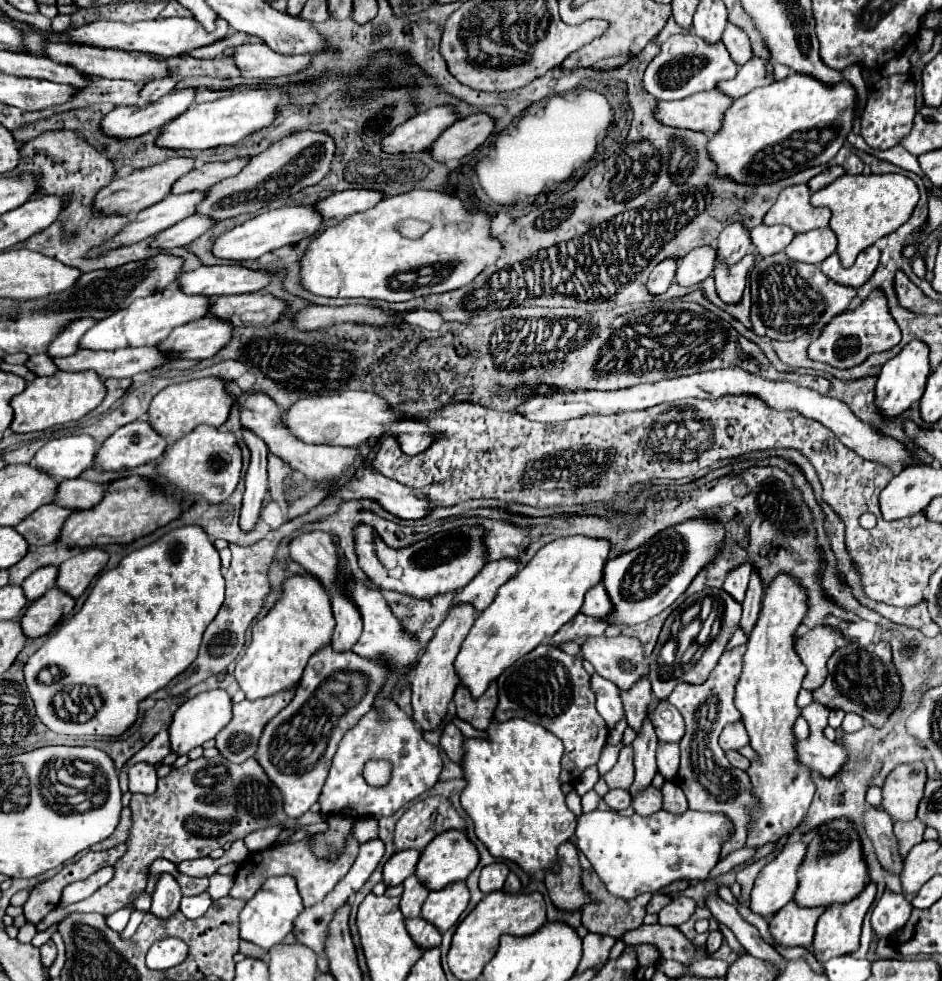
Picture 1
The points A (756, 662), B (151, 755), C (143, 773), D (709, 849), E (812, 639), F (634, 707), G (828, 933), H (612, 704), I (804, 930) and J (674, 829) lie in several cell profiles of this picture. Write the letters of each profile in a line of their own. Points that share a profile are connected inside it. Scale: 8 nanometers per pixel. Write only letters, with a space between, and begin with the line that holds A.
A
B
C
D J
E
F
G
H
I

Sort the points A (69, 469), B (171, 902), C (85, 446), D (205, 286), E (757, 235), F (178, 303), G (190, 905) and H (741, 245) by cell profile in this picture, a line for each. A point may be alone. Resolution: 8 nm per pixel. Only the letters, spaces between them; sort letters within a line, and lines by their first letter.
A C
B
D
E
F
G
H

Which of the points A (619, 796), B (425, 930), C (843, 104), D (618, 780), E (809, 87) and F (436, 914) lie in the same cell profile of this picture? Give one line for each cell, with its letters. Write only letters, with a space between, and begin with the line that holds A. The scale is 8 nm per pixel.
A
B
C E
D
F

